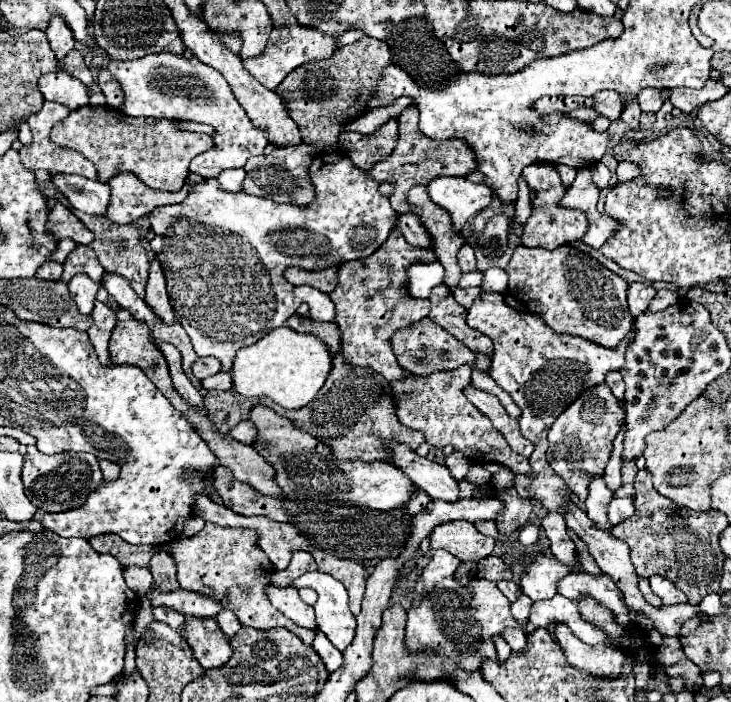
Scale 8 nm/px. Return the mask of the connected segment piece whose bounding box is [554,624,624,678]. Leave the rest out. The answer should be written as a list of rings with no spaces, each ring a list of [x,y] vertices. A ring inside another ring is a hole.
[[[556,624],[554,636],[564,650],[568,662],[574,668],[586,670],[594,676],[606,676],[606,678],[618,678],[624,662],[624,652],[610,644],[584,644],[580,638],[572,634],[572,630],[564,624]]]

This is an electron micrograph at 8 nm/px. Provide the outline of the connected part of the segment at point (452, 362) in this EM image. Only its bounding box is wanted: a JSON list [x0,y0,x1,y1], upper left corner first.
[390,318,476,376]

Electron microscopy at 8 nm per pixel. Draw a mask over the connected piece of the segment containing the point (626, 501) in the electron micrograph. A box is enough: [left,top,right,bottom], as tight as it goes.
[608,498,634,524]

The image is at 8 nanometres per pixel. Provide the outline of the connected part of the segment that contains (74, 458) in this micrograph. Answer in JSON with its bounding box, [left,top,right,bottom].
[22,446,102,512]

